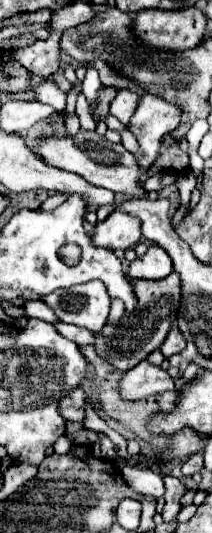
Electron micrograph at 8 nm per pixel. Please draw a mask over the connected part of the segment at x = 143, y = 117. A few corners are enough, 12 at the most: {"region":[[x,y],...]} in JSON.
{"region":[[150,93],[128,129],[142,169],[152,167],[162,139],[178,127],[180,109]]}

